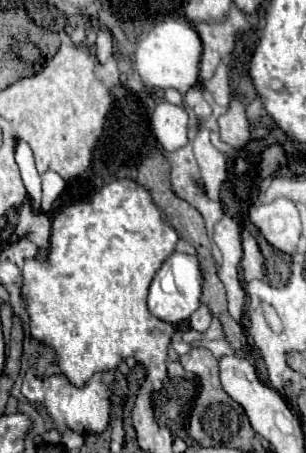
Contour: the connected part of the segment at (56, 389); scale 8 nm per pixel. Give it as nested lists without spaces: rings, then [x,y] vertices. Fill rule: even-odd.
[[[33,367],[27,369],[23,383],[21,383],[21,393],[31,405],[41,405],[45,413],[53,419],[57,425],[57,433],[63,435],[67,429],[79,433],[79,435],[91,435],[91,433],[103,433],[109,415],[111,415],[111,387],[105,383],[103,373],[95,373],[83,387],[71,385],[63,373],[55,373],[49,377],[39,375]]]

